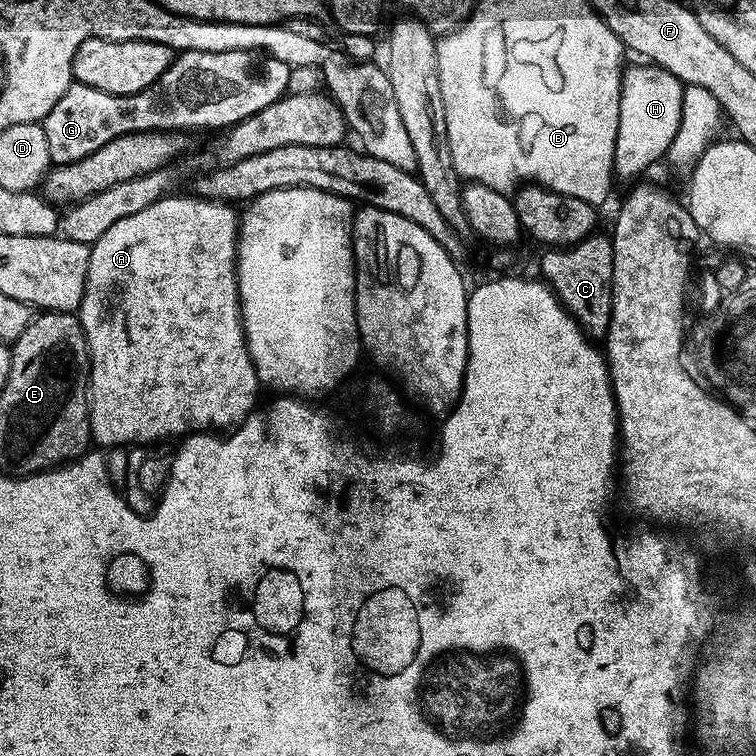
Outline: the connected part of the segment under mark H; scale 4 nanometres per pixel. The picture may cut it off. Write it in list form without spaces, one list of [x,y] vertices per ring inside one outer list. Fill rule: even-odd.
[[[636,62],[633,66],[625,67],[620,78],[620,113],[618,114],[618,138],[614,146],[614,172],[617,177],[632,180],[640,176],[655,160],[663,161],[668,155],[670,142],[674,142],[674,134],[678,134],[678,126],[682,118],[682,98],[685,85],[680,83],[674,74],[655,64]]]

